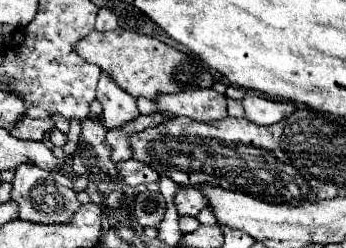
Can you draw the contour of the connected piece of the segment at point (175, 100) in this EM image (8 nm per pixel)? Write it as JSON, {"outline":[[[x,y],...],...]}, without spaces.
{"outline":[[[213,89],[179,91],[175,95],[159,93],[153,103],[163,115],[175,115],[175,117],[183,115],[203,123],[211,123],[227,117],[227,99],[225,95]]]}

